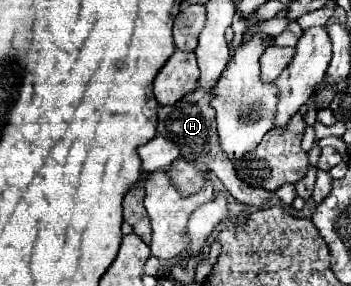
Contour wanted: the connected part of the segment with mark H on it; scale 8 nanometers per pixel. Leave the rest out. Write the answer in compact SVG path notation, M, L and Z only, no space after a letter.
M197 88L195 92L187 94L181 102L177 102L171 110L169 106L161 106L159 108L159 134L171 142L175 142L181 150L181 156L187 156L187 158L193 158L201 164L205 164L219 180L221 184L225 186L225 190L241 204L247 204L247 206L255 206L255 208L261 208L265 206L269 200L271 200L271 192L265 192L265 190L259 190L259 188L249 188L245 186L237 174L235 174L235 168L231 164L231 160L223 154L221 146L219 146L219 138L217 138L217 124L215 124L215 110L209 106L209 100L213 96L209 92L203 92L201 88Z

